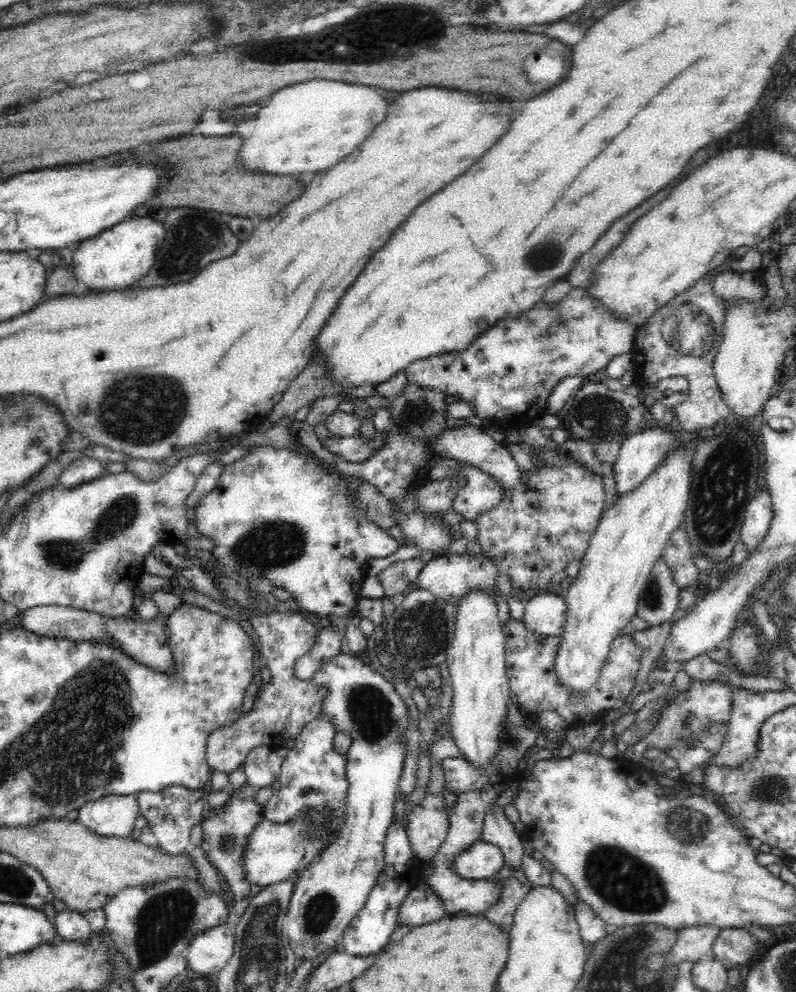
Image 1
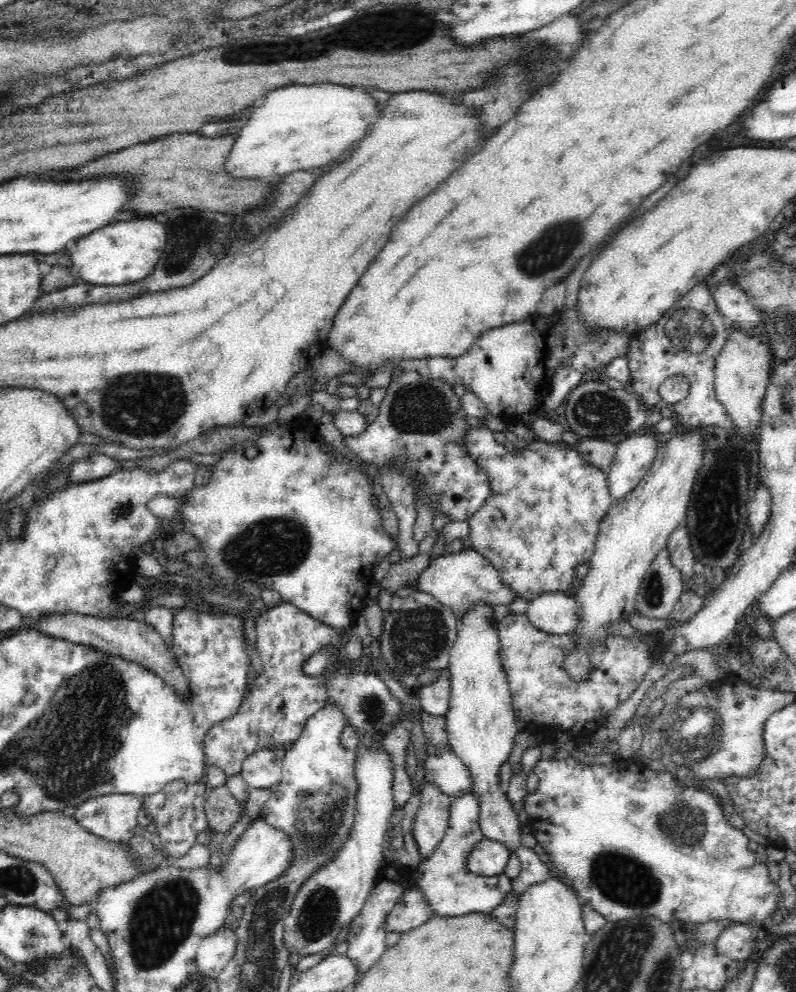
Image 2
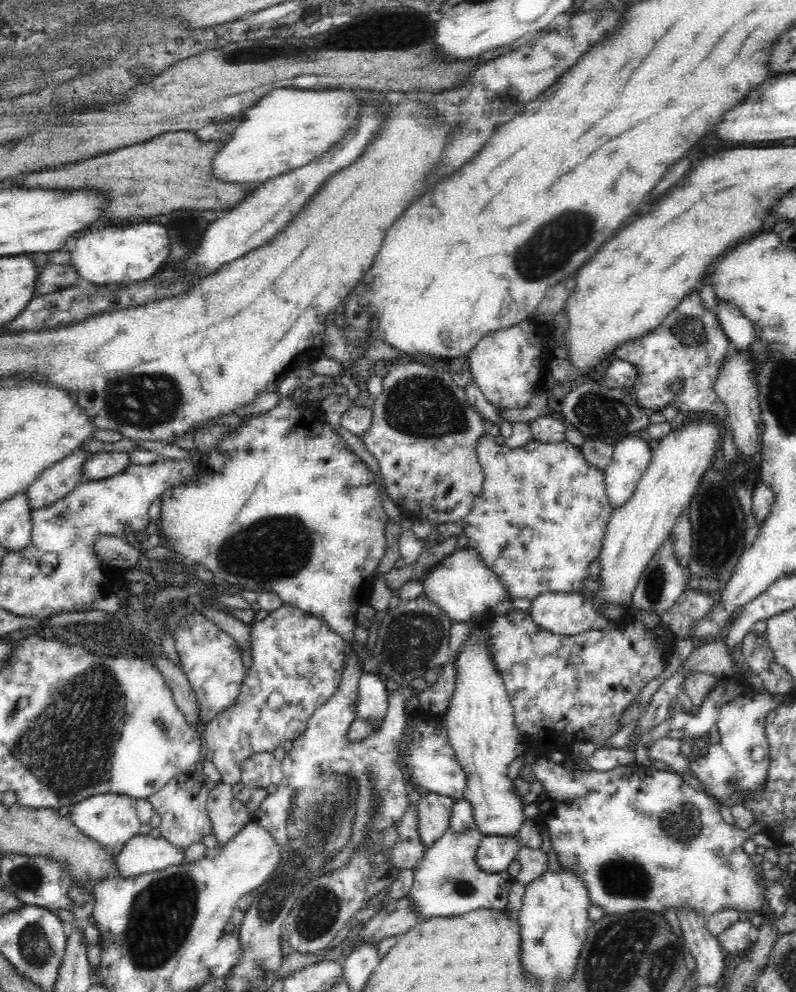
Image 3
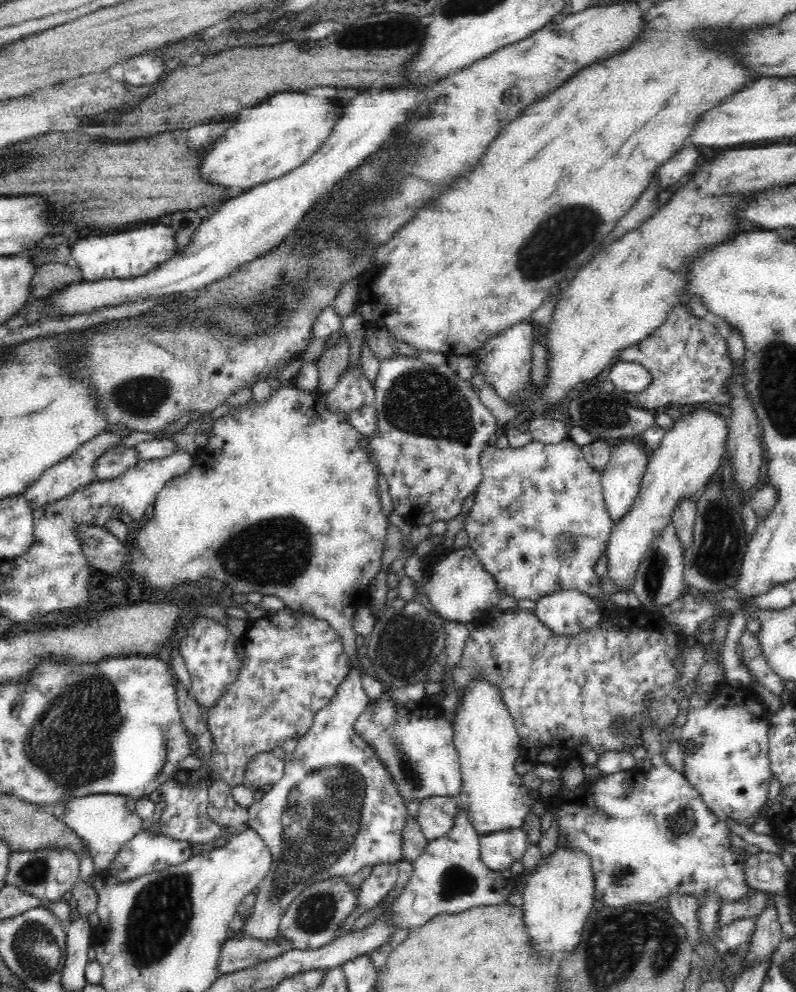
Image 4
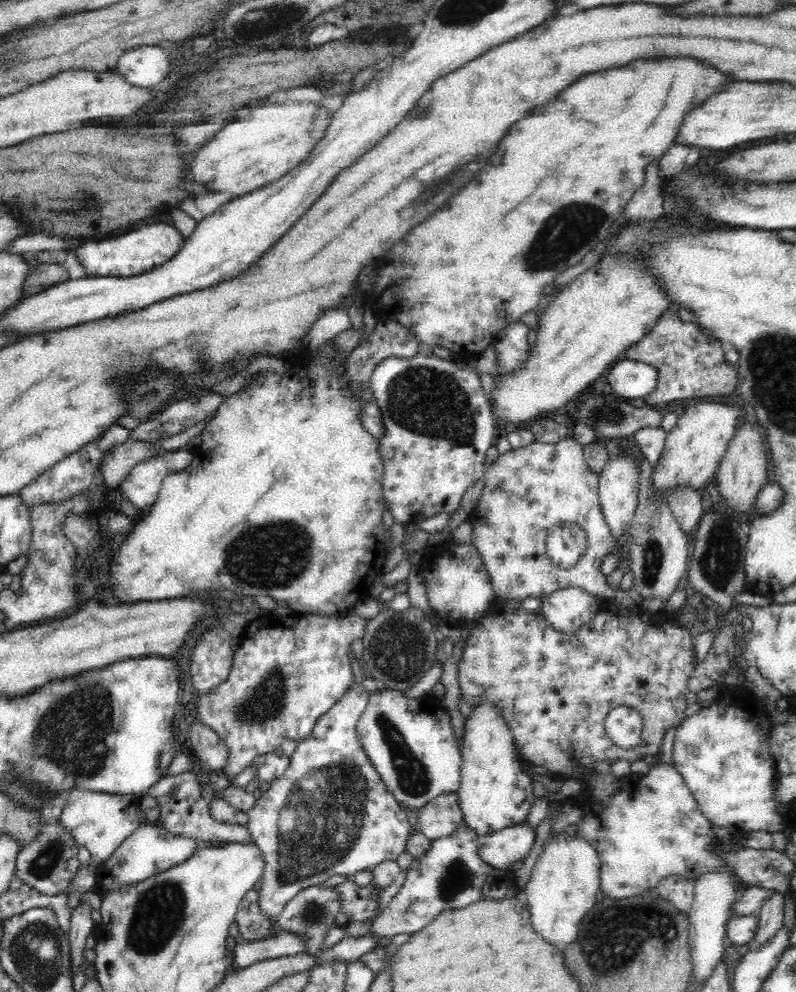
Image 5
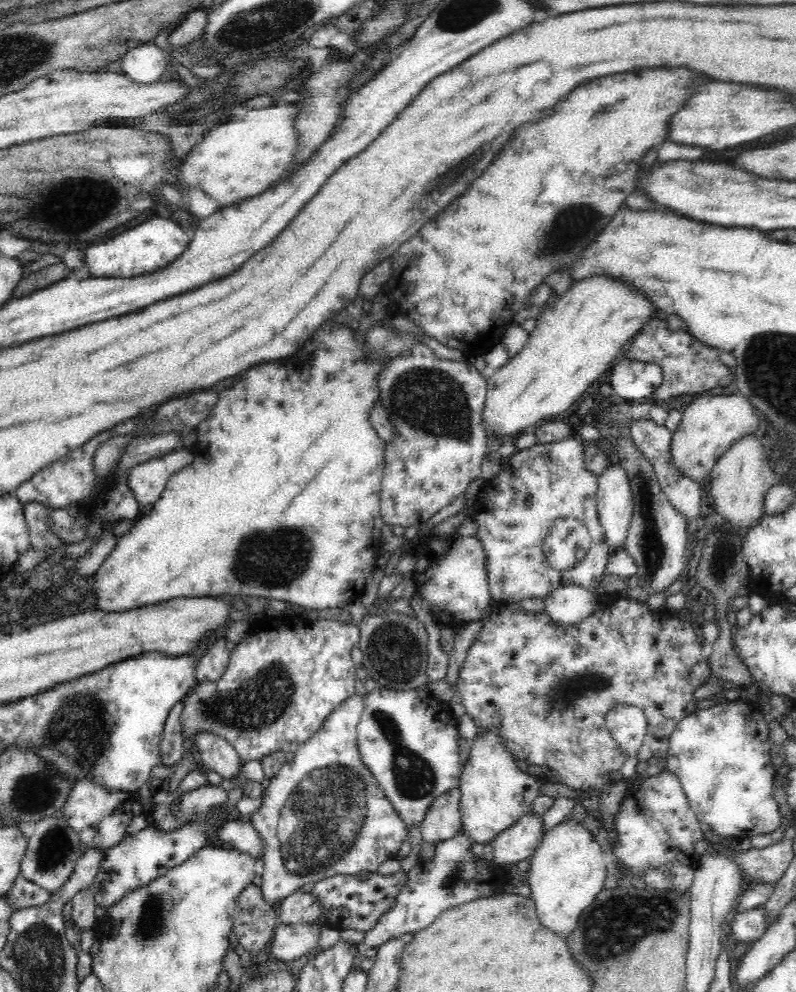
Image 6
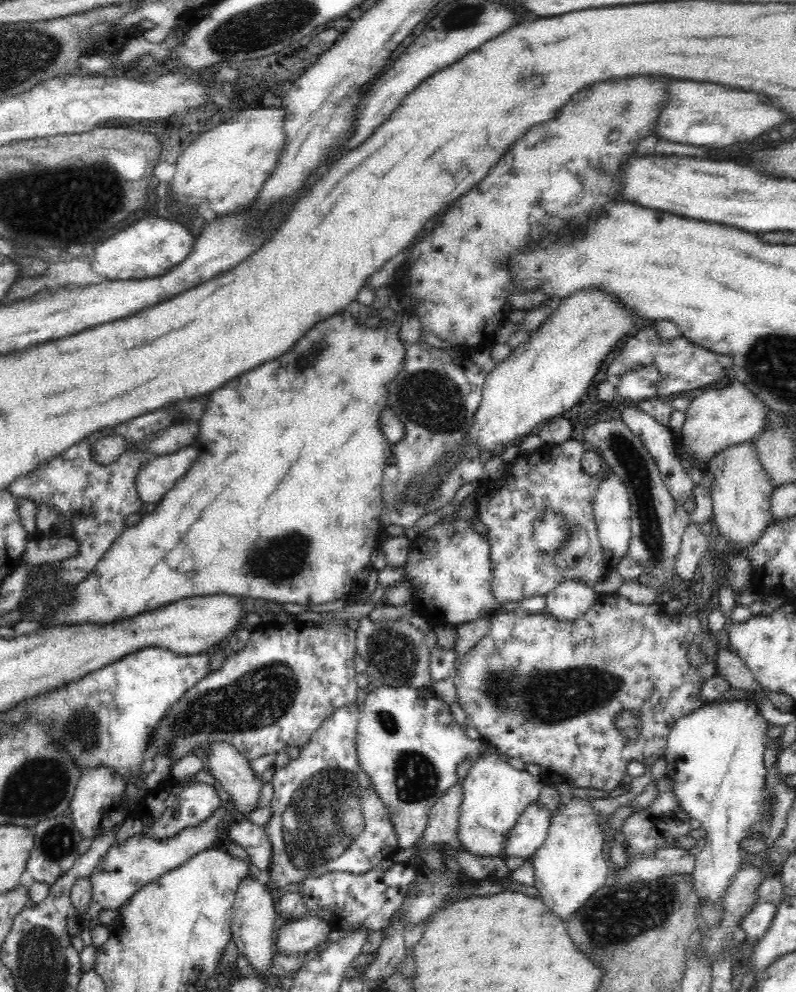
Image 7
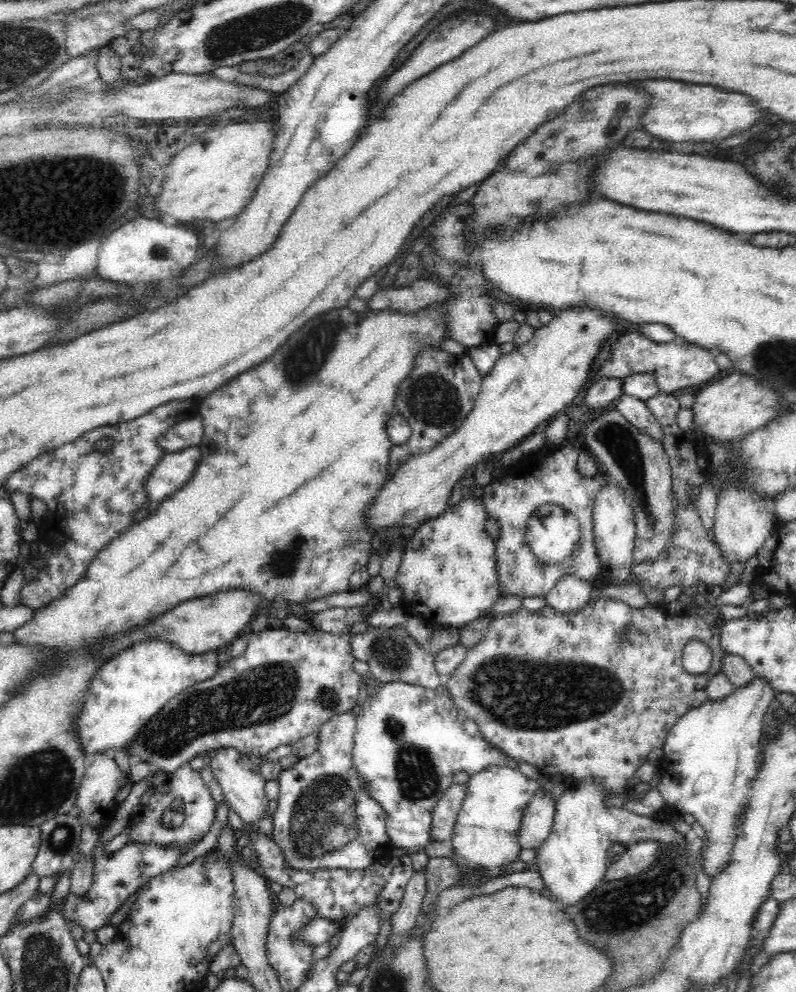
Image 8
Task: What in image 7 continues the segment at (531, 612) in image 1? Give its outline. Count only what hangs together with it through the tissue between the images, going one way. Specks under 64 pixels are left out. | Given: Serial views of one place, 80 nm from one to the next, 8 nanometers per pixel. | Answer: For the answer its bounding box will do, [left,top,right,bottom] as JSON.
[545,582,600,620]

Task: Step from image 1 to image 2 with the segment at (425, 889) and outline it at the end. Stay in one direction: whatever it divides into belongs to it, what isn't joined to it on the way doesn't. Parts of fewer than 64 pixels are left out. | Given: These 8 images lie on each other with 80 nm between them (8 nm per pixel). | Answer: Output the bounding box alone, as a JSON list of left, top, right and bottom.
[385,887,433,933]

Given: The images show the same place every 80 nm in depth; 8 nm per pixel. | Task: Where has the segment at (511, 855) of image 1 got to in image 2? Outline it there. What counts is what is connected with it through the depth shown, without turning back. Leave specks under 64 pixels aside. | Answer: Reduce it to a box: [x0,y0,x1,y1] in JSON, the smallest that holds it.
[446,602,521,854]

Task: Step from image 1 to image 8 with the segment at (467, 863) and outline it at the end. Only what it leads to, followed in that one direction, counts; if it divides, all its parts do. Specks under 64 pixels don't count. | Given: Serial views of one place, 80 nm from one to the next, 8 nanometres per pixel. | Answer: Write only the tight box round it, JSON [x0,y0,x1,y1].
[518,788,555,850]

